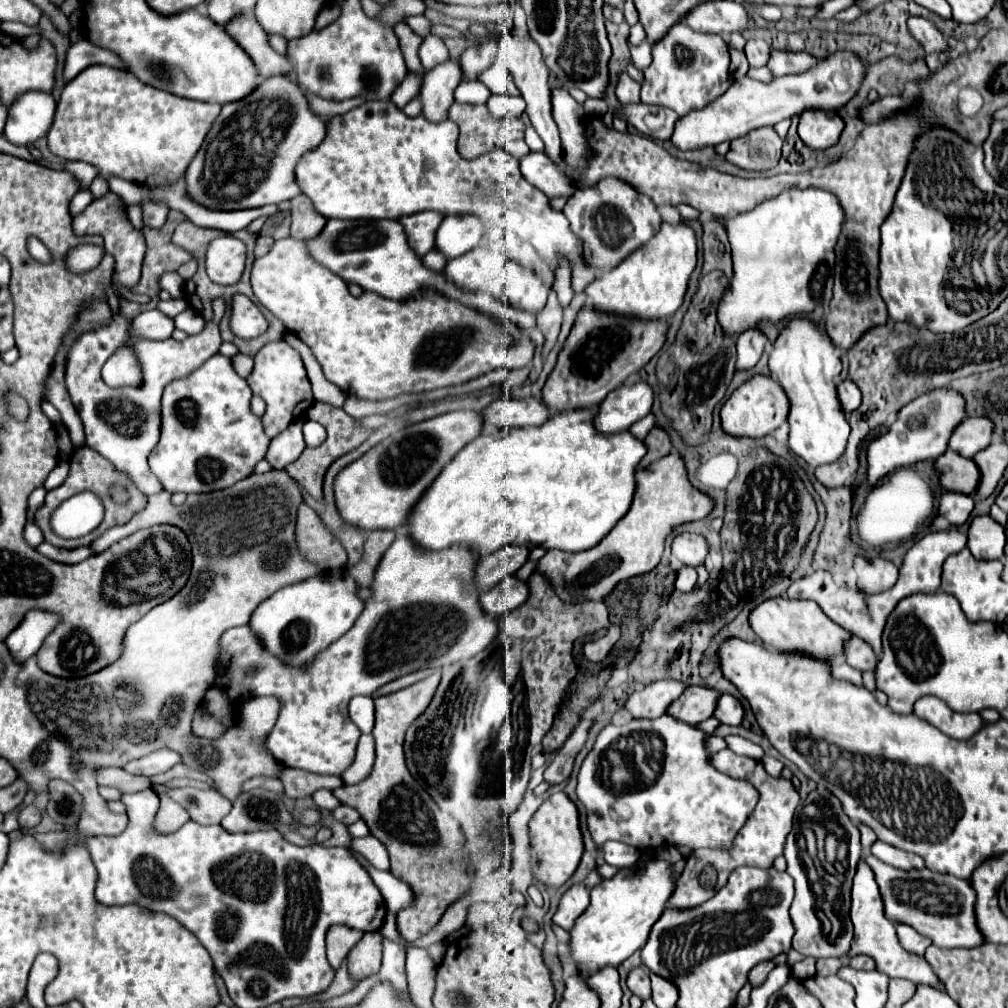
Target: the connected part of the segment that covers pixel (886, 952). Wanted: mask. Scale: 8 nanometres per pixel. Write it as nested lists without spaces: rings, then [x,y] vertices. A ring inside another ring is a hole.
[[[860,861],[856,877],[854,877],[850,917],[852,917],[852,923],[854,923],[854,939],[852,939],[852,953],[850,955],[868,955],[868,957],[872,957],[876,961],[876,965],[880,965],[880,973],[886,973],[892,979],[898,977],[898,979],[908,979],[914,985],[932,985],[934,989],[942,989],[942,983],[936,977],[936,973],[932,971],[930,963],[922,955],[908,953],[900,945],[900,941],[896,937],[894,923],[884,913],[884,903],[882,903],[878,885],[874,881],[874,873],[864,861]]]

